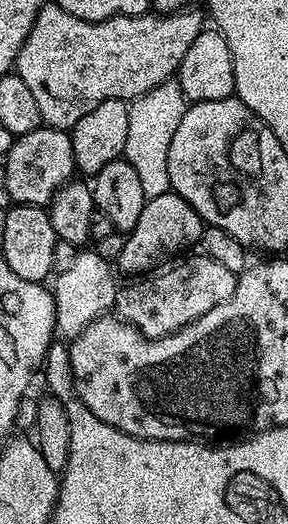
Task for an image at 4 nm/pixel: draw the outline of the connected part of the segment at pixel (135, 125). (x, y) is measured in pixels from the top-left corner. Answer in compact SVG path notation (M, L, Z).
M174 79L160 83L143 97L129 102L128 143L124 160L132 163L147 199L171 192L168 179L168 147L172 147L172 135L176 135L176 127L180 127L180 119L184 119L187 104L184 91Z

